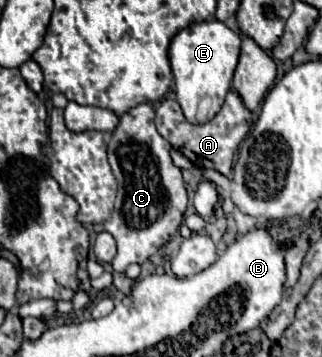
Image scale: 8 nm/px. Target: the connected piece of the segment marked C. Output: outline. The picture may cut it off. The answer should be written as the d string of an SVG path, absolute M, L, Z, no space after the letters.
M142 103L120 117L116 131L108 141L108 161L118 179L118 195L110 221L96 225L96 231L108 231L118 245L112 269L124 273L130 263L142 265L164 247L180 229L188 205L188 191L182 171L172 163L172 145L154 127L154 109Z

